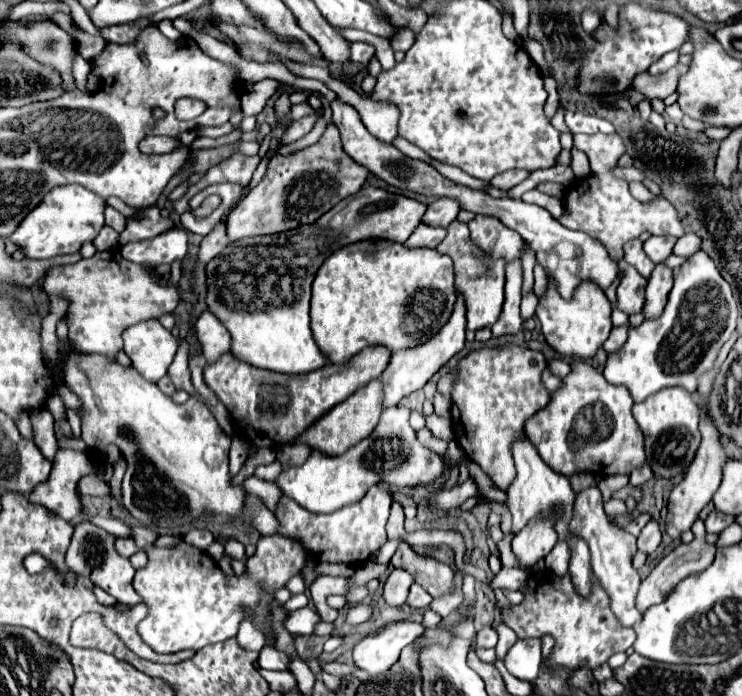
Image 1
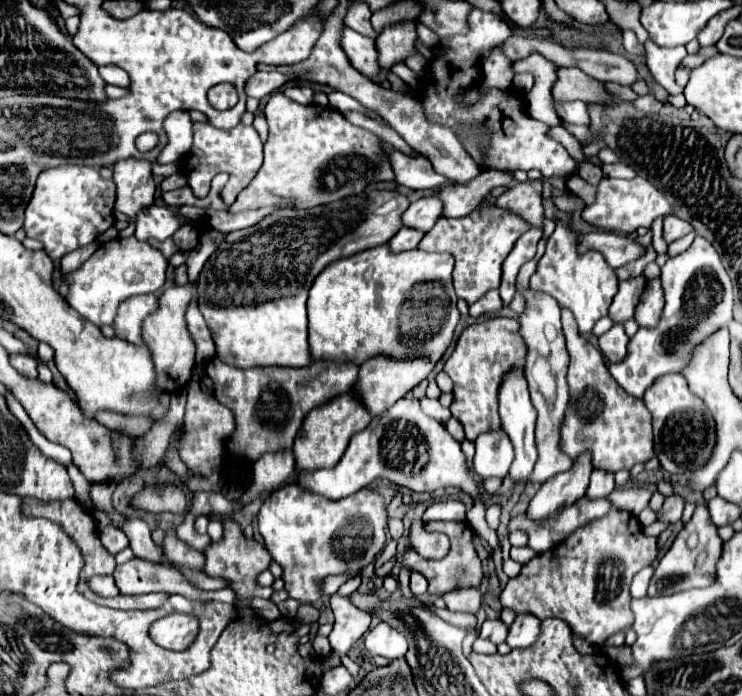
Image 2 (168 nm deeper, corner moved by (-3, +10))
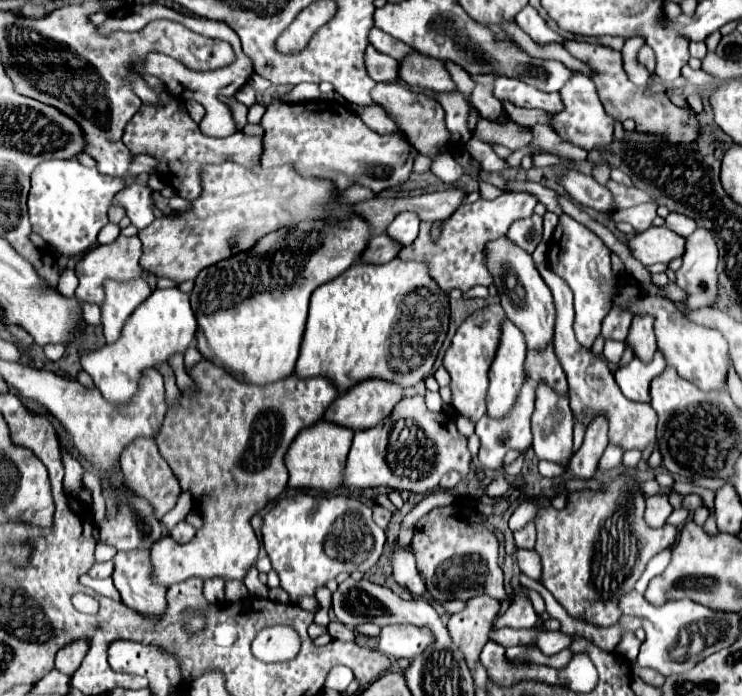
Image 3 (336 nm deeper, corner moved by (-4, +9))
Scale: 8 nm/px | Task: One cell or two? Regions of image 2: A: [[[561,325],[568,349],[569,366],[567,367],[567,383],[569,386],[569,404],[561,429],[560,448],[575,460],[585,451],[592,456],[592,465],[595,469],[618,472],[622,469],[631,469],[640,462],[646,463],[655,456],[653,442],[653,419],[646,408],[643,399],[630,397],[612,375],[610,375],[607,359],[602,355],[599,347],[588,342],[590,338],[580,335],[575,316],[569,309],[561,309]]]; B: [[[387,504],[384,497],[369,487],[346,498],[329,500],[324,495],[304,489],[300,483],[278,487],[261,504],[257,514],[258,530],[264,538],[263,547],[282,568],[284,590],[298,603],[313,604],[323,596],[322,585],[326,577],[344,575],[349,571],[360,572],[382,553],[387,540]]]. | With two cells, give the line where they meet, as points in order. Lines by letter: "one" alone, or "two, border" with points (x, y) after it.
A: one
B: one

